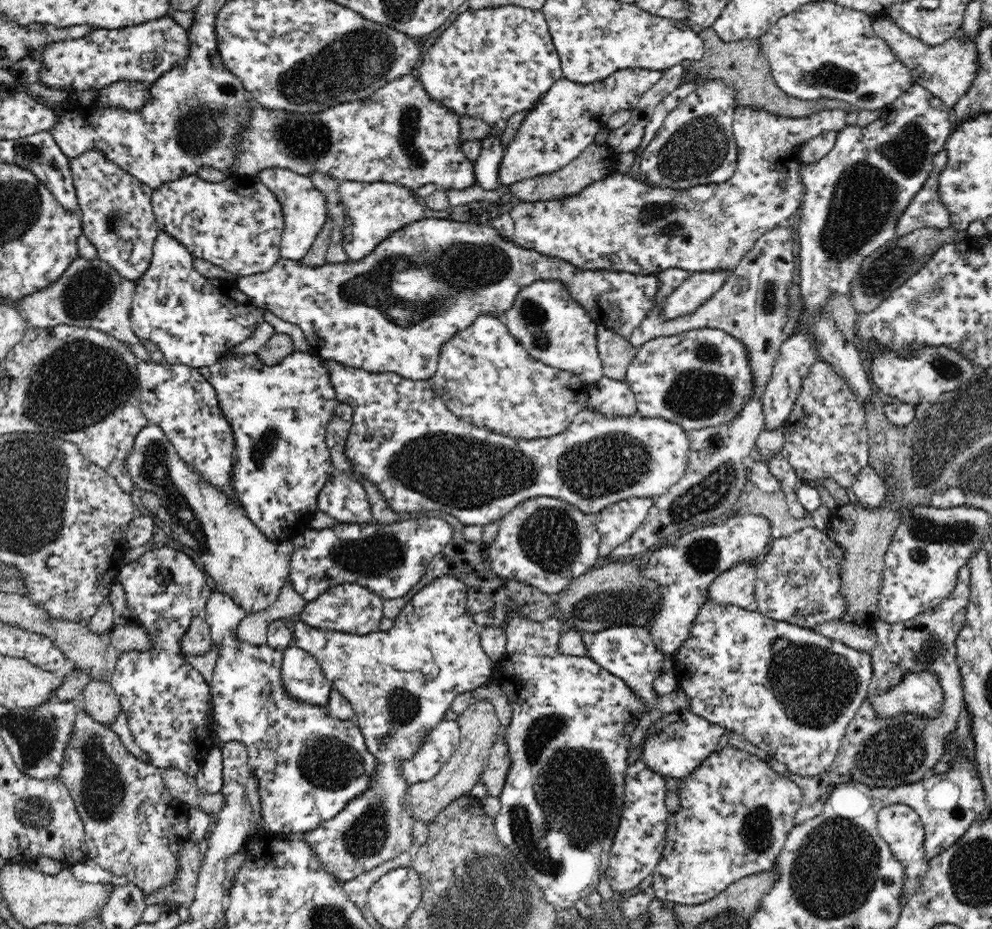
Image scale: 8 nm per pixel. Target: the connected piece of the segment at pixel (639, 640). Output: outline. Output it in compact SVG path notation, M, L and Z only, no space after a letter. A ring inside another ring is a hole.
M624 625L611 626L599 631L581 631L581 637L588 651L588 656L597 662L603 669L626 681L626 685L638 695L640 701L644 701L644 709L650 710L658 698L654 690L654 679L660 674L660 667L666 654L656 648L652 635L646 627Z

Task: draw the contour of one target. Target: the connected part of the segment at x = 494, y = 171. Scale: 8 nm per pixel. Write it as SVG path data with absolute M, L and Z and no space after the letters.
M494 132L480 141L481 151L474 161L474 178L476 184L484 190L496 190L500 186L498 171L505 146Z

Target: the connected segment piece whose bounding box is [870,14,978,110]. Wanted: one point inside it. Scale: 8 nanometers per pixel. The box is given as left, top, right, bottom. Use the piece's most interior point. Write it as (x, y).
(947, 70)

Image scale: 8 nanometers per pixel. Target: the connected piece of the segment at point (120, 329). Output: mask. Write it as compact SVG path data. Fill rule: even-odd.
M78 257L54 284L22 299L22 310L31 327L52 329L66 324L96 328L126 344L143 344L154 363L163 363L163 355L154 343L139 338L130 325L135 282L121 277L107 262Z

